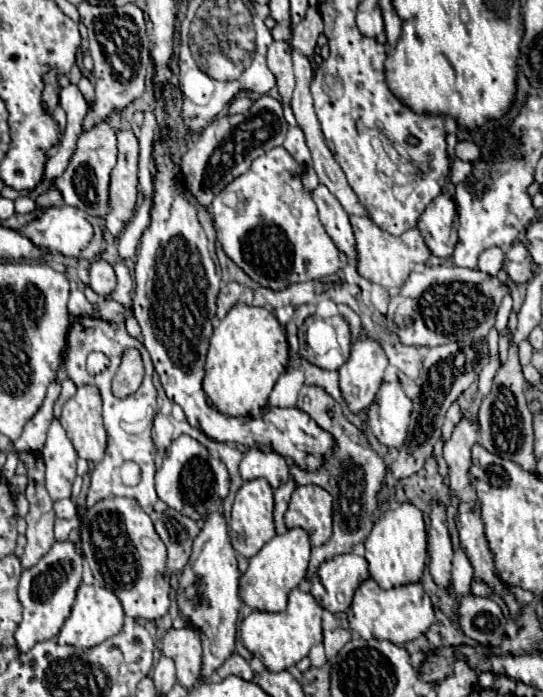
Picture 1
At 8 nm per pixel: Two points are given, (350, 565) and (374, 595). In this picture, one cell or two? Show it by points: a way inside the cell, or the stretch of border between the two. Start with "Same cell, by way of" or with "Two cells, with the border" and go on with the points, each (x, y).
Two cells, with the border (347, 613), (349, 605), (352, 603), (354, 592), (356, 592), (360, 584), (363, 584), (366, 580), (368, 580), (368, 578), (370, 578)

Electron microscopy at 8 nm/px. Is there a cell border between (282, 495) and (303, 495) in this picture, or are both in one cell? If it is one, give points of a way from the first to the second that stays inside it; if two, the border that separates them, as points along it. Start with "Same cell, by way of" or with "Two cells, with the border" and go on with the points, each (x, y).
Two cells, with the border (289, 529), (286, 528), (284, 522), (284, 514), (288, 509), (288, 504), (291, 500), (291, 495), (294, 493), (294, 490), (297, 488), (297, 486)

